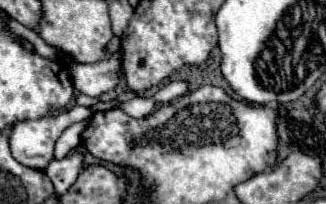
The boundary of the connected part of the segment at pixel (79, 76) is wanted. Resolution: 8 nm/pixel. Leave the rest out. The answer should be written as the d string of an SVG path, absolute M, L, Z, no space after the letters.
M120 53L110 55L108 59L102 59L92 65L82 65L82 63L72 63L68 67L72 85L88 95L88 97L98 97L106 91L112 91L118 85L120 79Z

